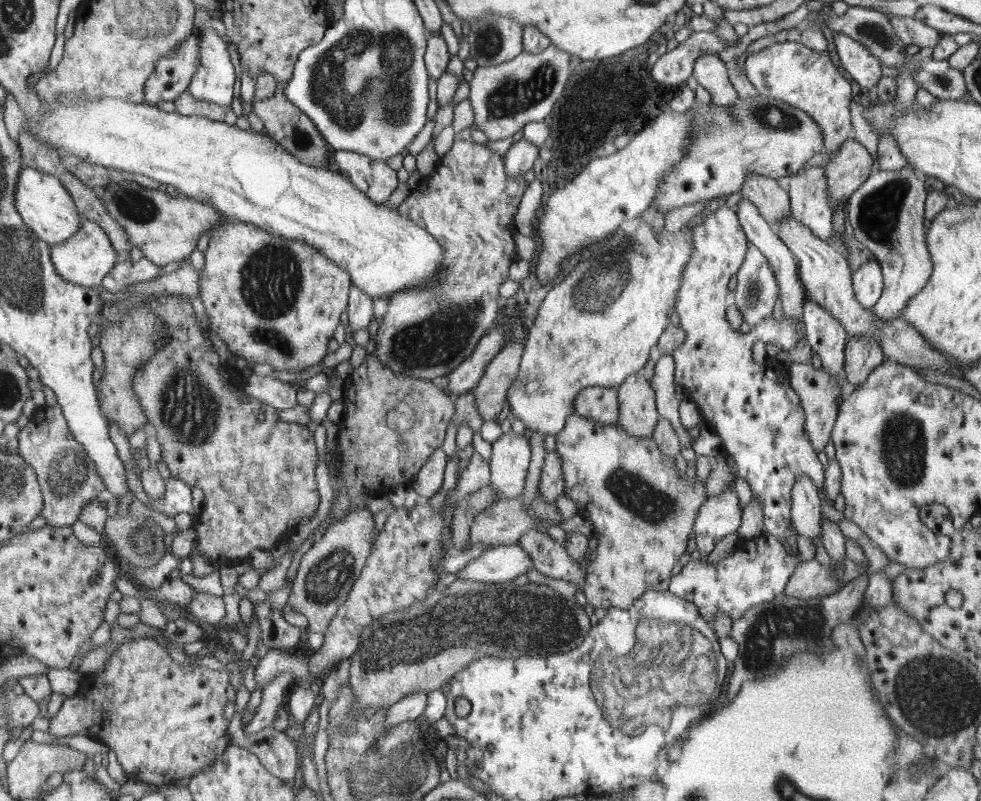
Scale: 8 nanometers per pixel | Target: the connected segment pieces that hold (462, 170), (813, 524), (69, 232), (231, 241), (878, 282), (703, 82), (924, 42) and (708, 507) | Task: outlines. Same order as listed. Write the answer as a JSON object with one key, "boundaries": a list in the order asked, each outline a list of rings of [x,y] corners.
{"boundaries":[[[[471,127],[458,132],[454,147],[440,158],[436,170],[421,177],[419,185],[411,190],[397,210],[429,231],[444,246],[445,266],[448,268],[443,268],[443,273],[438,276],[440,284],[432,288],[402,290],[392,295],[388,312],[382,317],[375,338],[377,347],[374,353],[383,365],[390,367],[396,374],[419,379],[432,380],[444,376],[465,361],[476,349],[484,332],[495,326],[500,312],[498,288],[508,279],[508,270],[516,250],[512,220],[524,190],[526,180],[523,176],[510,178],[505,168],[505,156],[490,150],[485,144],[476,144],[472,140]]],[[[798,475],[791,486],[791,520],[802,536],[821,538],[822,502],[818,488],[806,475]]],[[[29,167],[22,170],[21,181],[17,183],[16,206],[24,224],[41,239],[45,239],[51,248],[72,238],[83,221],[72,195],[66,191],[60,179]]],[[[230,221],[223,222],[222,225],[211,230],[209,245],[204,255],[204,270],[198,272],[198,276],[200,276],[200,294],[198,297],[202,299],[208,318],[211,320],[210,331],[218,334],[235,358],[246,358],[252,360],[255,364],[270,362],[275,370],[303,370],[320,363],[320,360],[326,356],[328,340],[332,338],[334,330],[340,324],[342,312],[346,310],[346,306],[349,306],[348,288],[350,288],[350,276],[348,271],[338,266],[333,259],[323,255],[321,251],[316,250],[308,243],[289,239],[285,236],[271,237],[268,232],[257,226]]],[[[869,256],[852,274],[855,299],[867,309],[872,309],[883,292],[881,264]]],[[[717,53],[699,56],[692,68],[692,74],[700,86],[708,90],[711,102],[719,106],[729,106],[739,99],[739,94],[729,79],[728,66]]],[[[887,13],[886,16],[894,27],[895,33],[906,46],[916,44],[921,48],[926,48],[926,46],[934,48],[942,37],[937,30],[929,25],[926,26],[913,16],[893,16]]],[[[732,486],[708,497],[697,514],[694,532],[696,534],[696,556],[706,558],[716,543],[729,534],[736,533],[742,522],[743,508]]]]}

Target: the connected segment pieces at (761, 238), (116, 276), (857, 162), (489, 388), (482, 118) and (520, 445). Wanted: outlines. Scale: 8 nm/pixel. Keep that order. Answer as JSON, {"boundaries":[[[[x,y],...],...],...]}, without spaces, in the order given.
{"boundaries":[[[[742,198],[741,202],[736,206],[736,216],[740,226],[746,233],[747,239],[760,252],[766,256],[770,263],[771,269],[774,270],[774,277],[778,283],[779,299],[782,305],[783,314],[795,320],[803,320],[803,304],[804,298],[807,298],[806,291],[803,288],[798,274],[797,259],[793,256],[793,252],[786,246],[786,243],[777,235],[776,229],[768,225],[768,222],[760,213],[758,209],[752,205],[746,198]]],[[[144,256],[135,263],[130,260],[118,260],[118,263],[113,266],[113,270],[106,275],[101,287],[110,293],[118,293],[134,283],[157,279],[161,272],[161,266]]],[[[854,138],[844,141],[836,155],[828,157],[828,163],[822,170],[828,180],[828,206],[832,212],[842,200],[849,199],[873,174],[873,157],[866,148]]],[[[521,341],[508,342],[485,368],[483,377],[473,389],[482,422],[492,422],[501,412],[504,402],[507,400],[507,393],[513,385],[513,382],[517,380],[517,374],[520,372],[521,358],[524,356],[524,352],[525,343]]],[[[552,44],[540,54],[523,52],[514,57],[512,61],[503,62],[498,66],[477,67],[472,72],[473,80],[470,84],[469,100],[474,109],[474,123],[482,130],[490,141],[502,140],[514,136],[527,122],[543,122],[544,118],[552,112],[556,100],[564,96],[564,86],[570,78],[570,56],[565,50]]],[[[516,432],[502,433],[501,437],[492,444],[491,485],[500,495],[496,501],[520,497],[523,494],[526,477],[529,473],[529,464],[532,460],[532,447],[529,443],[529,435],[518,435]]]]}

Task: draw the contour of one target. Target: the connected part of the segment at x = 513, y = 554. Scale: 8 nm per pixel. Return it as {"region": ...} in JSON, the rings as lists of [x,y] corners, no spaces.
{"region":[[[520,544],[492,546],[458,571],[457,580],[504,583],[526,574],[533,567],[532,557]]]}

